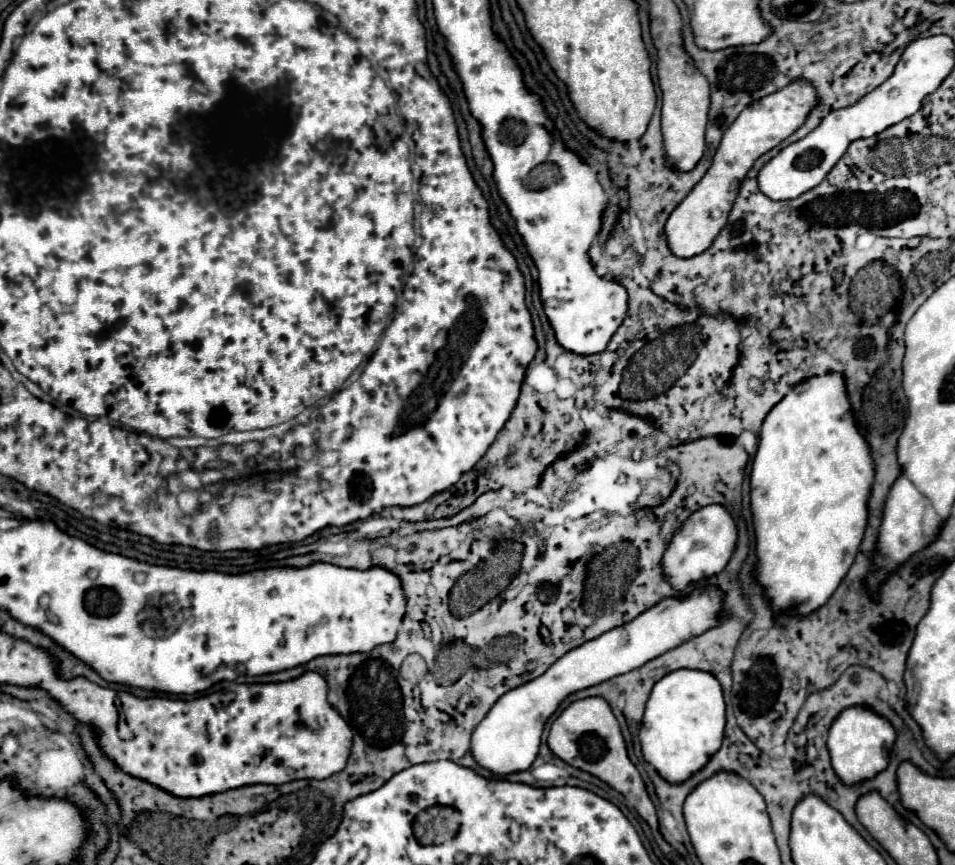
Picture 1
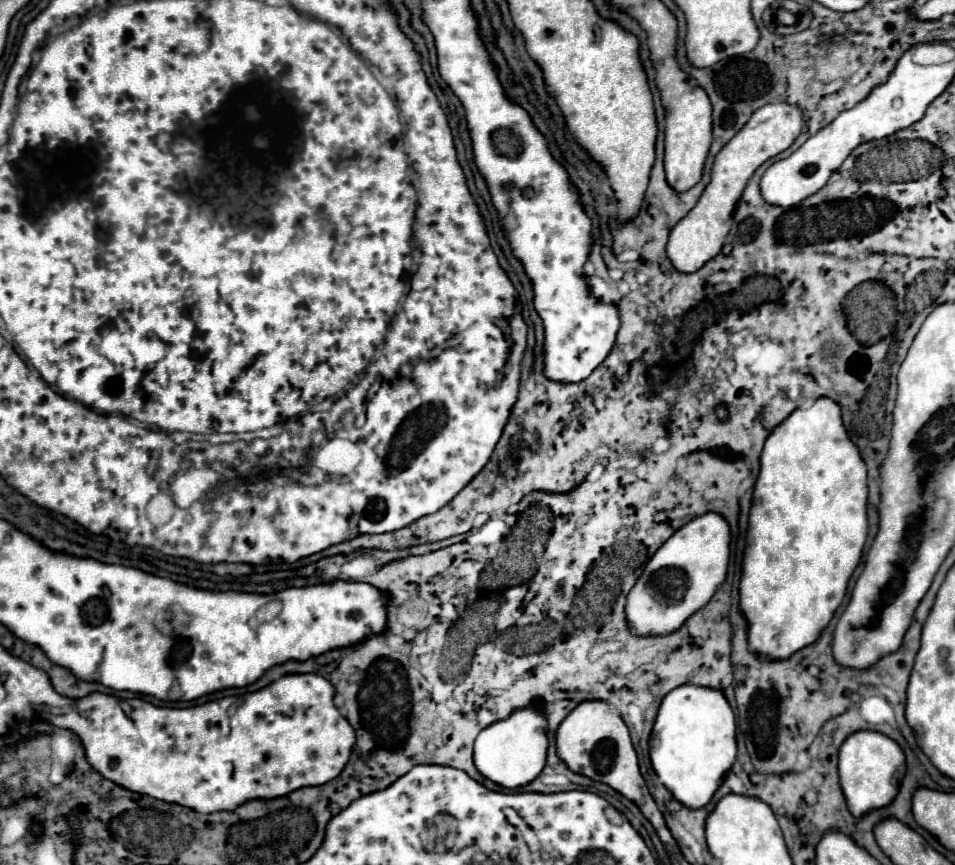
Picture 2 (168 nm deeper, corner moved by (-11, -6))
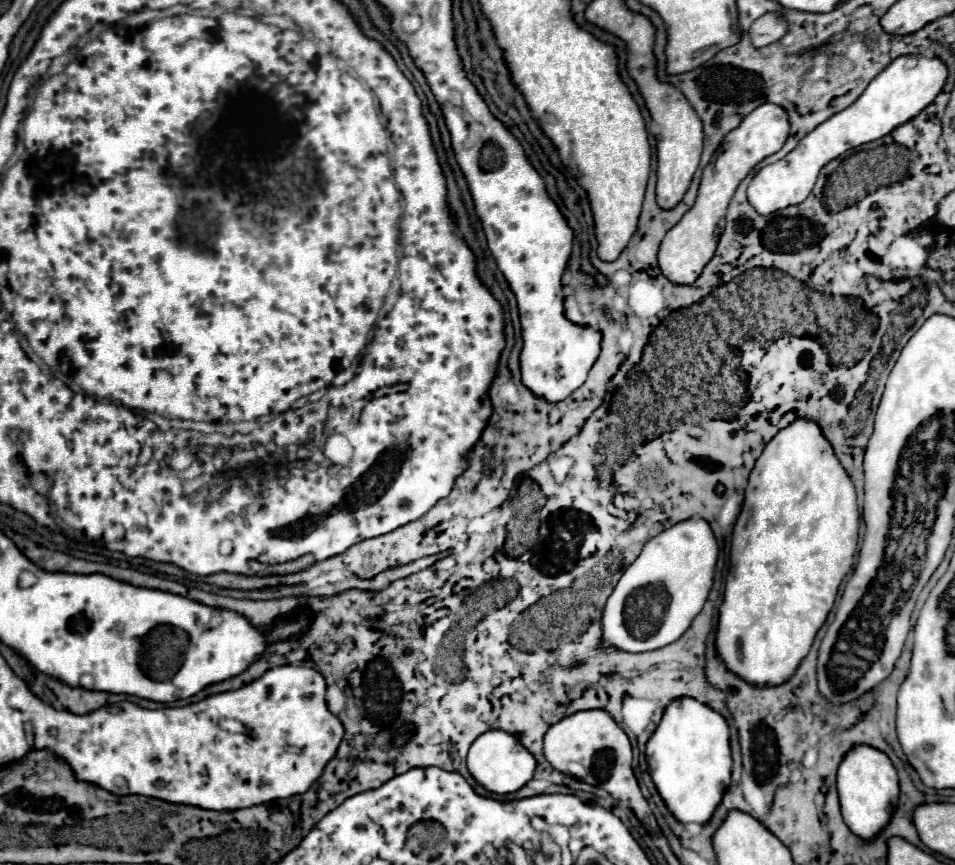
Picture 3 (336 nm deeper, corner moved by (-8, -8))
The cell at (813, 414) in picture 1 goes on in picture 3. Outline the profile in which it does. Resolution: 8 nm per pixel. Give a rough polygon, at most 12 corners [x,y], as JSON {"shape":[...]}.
{"shape":[[814,420],[766,444],[718,656],[786,682],[854,564],[856,490]]}

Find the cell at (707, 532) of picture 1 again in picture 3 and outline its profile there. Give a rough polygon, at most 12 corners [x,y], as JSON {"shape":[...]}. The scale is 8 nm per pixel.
{"shape":[[702,518],[654,536],[610,594],[602,640],[676,642],[708,600]]}

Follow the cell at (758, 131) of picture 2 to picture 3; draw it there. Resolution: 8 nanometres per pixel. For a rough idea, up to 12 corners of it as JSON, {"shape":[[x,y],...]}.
{"shape":[[778,104],[732,130],[702,172],[696,204],[668,230],[658,264],[692,284],[716,252],[748,172],[790,132]]}

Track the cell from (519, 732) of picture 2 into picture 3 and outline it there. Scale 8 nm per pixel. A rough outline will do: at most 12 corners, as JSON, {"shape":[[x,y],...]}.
{"shape":[[484,732],[470,774],[496,794],[532,780],[534,756],[508,732]]}

